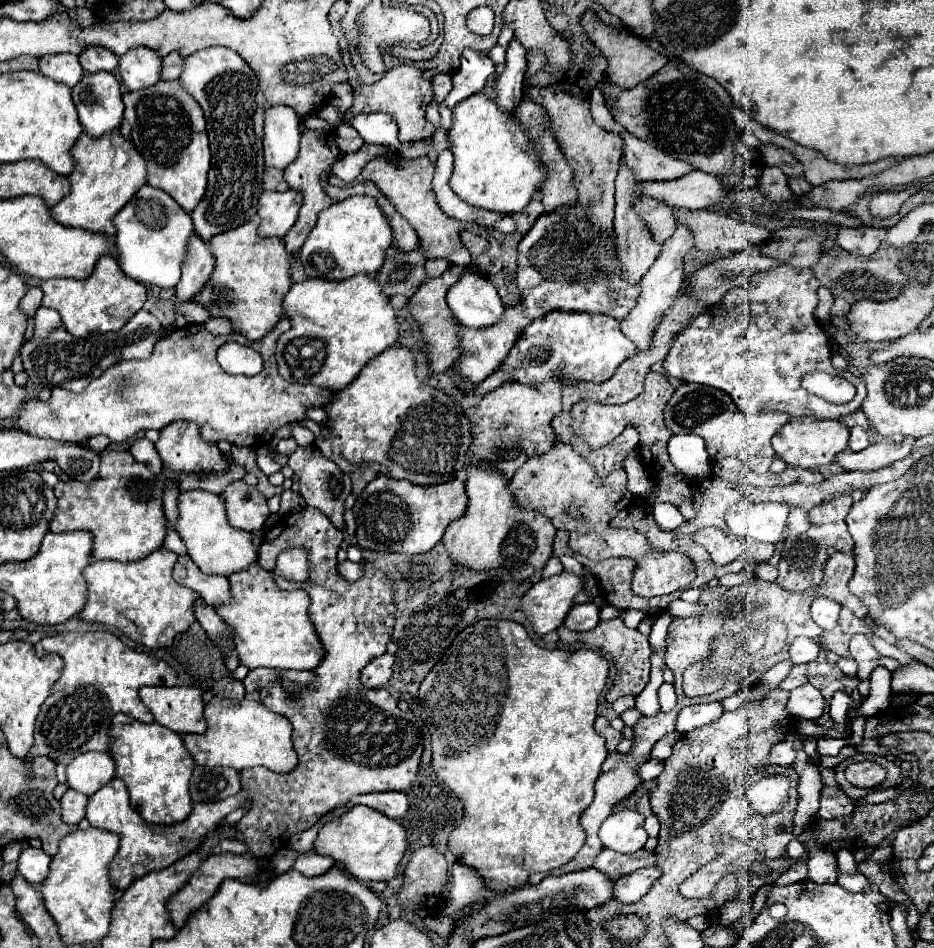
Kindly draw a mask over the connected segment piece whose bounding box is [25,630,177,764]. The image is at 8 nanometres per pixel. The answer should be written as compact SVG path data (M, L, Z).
M61 632L55 636L47 636L35 644L35 654L45 656L45 654L59 654L65 660L65 668L61 678L53 684L49 698L43 702L37 724L35 724L35 734L33 734L33 746L31 752L25 756L25 762L31 762L37 756L49 756L57 764L69 764L77 754L91 752L91 750L107 750L107 730L117 712L129 714L131 718L139 722L153 722L153 714L145 712L145 704L139 700L139 688L141 686L175 686L177 684L177 674L173 672L171 666L167 666L163 660L147 654L147 652L137 652L129 646L125 646L113 632Z

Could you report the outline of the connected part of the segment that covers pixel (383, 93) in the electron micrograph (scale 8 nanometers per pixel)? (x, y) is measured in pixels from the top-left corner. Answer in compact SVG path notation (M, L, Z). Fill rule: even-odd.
M395 66L391 68L389 72L385 72L385 76L371 84L371 86L365 86L361 84L359 80L349 80L351 86L353 86L353 94L355 94L355 100L353 100L353 106L349 110L351 116L357 116L357 114L369 114L369 112L385 112L385 114L391 114L399 126L399 134L397 138L401 142L415 142L415 140L427 140L433 136L435 132L435 126L431 122L427 122L425 118L425 106L433 100L433 90L431 90L431 84L429 80L423 78L423 72L415 66Z

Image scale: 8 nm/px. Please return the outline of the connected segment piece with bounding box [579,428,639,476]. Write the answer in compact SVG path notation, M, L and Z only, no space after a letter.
M629 428L629 430L623 430L623 434L615 438L615 442L611 442L601 450L593 450L593 452L579 450L579 452L589 460L589 464L593 464L603 476L607 476L607 472L613 472L615 468L623 468L625 458L637 446L639 446L639 436L633 428Z

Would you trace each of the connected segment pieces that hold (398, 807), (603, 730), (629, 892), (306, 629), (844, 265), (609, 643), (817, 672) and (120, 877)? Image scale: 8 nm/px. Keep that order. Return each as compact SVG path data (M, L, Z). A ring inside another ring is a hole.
M375 792L375 794L361 794L351 798L345 806L355 806L355 804L365 804L369 808L375 808L377 812L401 820L409 808L409 800L407 796L403 796L403 792Z
M599 716L599 718L595 720L595 730L597 730L597 734L601 734L601 736L607 740L607 750L609 750L609 752L615 752L615 750L617 750L617 744L619 744L621 738L623 738L623 734L617 732L603 716Z
M657 866L635 870L633 874L627 874L627 876L619 878L619 880L615 880L613 898L623 902L623 904L639 902L647 894L647 890L651 888L651 884L657 878L659 878L659 868Z
M257 562L251 564L251 568L245 568L243 572L237 572L235 576L229 576L229 584L231 584L231 602L227 604L219 604L213 606L215 612L219 614L219 618L223 618L223 622L231 628L231 636L233 636L233 648L239 656L239 664L247 666L249 670L253 668L274 668L277 670L313 670L317 668L315 664L319 664L323 660L323 648L321 642L315 634L315 628L307 616L307 608L309 608L309 594L305 590L281 590L275 580L273 580L273 572L263 570Z
M883 242L881 248L873 254L873 256L853 256L847 250L833 246L829 252L823 252L819 262L815 266L811 266L811 270L815 272L817 280L827 286L835 298L831 314L833 316L845 316L847 310L851 308L853 300L861 300L861 298L871 298L871 300L889 300L899 296L901 286L905 284L905 278L901 276L901 270L897 268L897 262L901 258L901 250Z
M621 618L599 622L597 628L589 630L589 632L571 632L565 626L561 626L561 628L557 628L557 634L559 634L559 642L561 644L581 642L581 644L589 644L593 648L601 648L603 652L609 654L609 658L613 660L613 664L617 668L617 674L615 674L613 688L605 696L607 702L615 702L621 696L637 696L647 686L647 682L649 682L649 670L651 670L651 662L649 662L651 646L649 646L649 640L637 628L627 628Z
M821 646L819 658L815 662L807 664L807 680L823 694L825 704L831 702L831 698L833 698L835 692L849 694L851 700L853 700L851 708L859 708L859 704L863 700L861 694L859 694L859 690L857 690L859 678L857 676L851 678L851 676L843 674L837 666L829 664L827 662L827 650L825 650L825 646Z
M113 778L109 780L99 792L95 792L93 796L89 796L87 802L87 820L91 822L91 826L95 828L103 828L107 832L113 832L121 838L119 842L119 850L115 854L115 860L109 864L109 878L113 882L115 888L125 890L133 880L153 872L153 870L161 870L167 868L171 864L175 864L179 858L191 854L193 850L197 850L197 846L201 844L201 836L209 834L213 828L217 828L217 824L235 808L243 806L245 802L249 802L247 792L239 792L237 796L231 796L227 800L219 800L219 802L193 802L193 810L187 816L187 820L179 822L179 824L171 824L171 826L159 826L159 824L147 824L131 806L129 806L129 792L123 784L123 780Z

